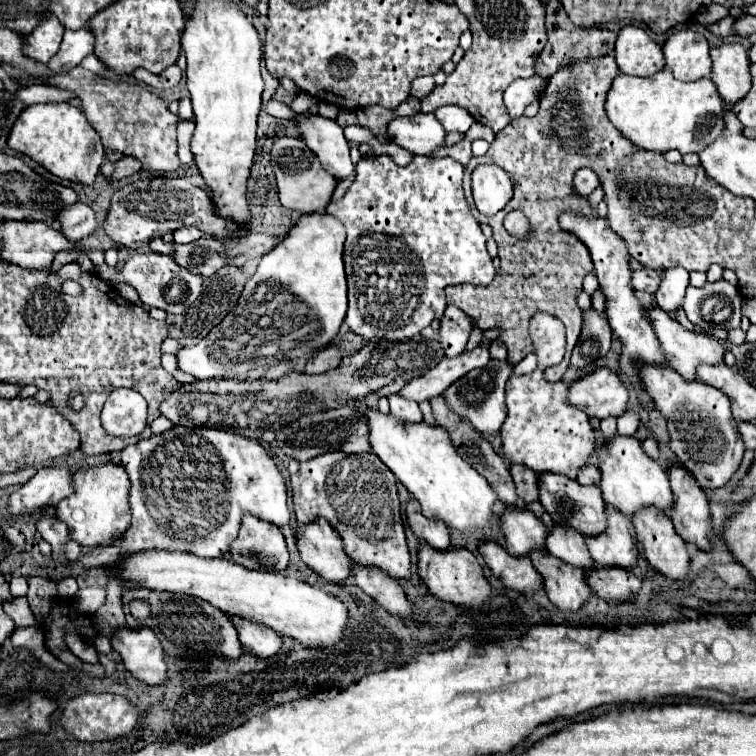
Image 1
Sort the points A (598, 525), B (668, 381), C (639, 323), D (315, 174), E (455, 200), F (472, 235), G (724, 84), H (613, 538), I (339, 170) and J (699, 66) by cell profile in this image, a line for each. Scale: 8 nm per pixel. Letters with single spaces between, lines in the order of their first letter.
A
B
C
D
E F
G
H
I
J

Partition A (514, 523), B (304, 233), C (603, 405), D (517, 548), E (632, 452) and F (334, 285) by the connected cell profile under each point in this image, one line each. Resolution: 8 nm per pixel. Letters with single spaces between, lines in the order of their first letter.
A D
B F
C
E

